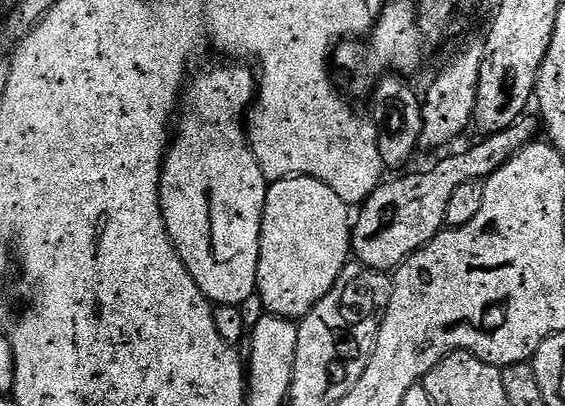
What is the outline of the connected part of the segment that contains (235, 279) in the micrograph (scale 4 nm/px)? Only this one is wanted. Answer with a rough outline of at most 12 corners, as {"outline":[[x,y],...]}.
{"outline":[[249,65],[185,87],[164,224],[214,306],[255,297],[268,189]]}

